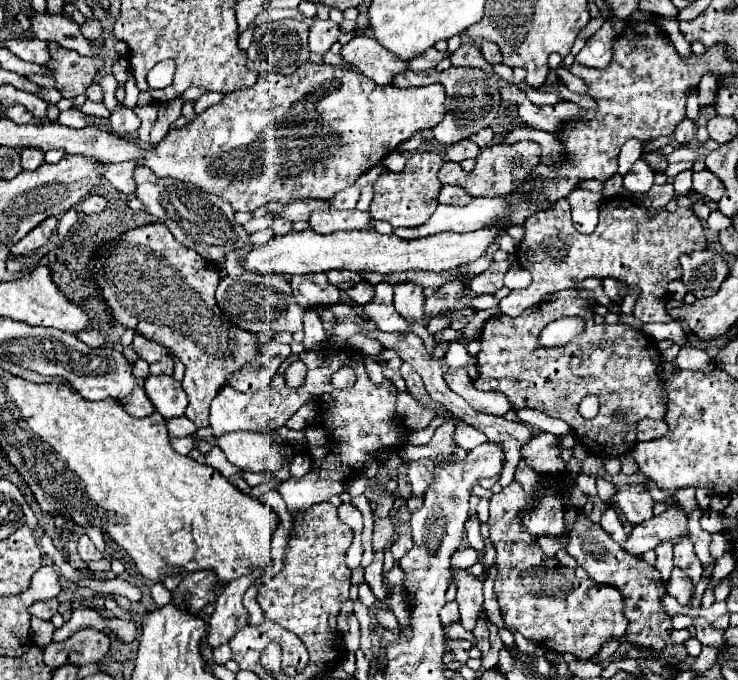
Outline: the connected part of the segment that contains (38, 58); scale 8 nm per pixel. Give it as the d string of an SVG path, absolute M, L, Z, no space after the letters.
M13 38L4 43L4 47L12 51L24 61L32 61L38 65L46 65L50 61L47 42L37 39Z

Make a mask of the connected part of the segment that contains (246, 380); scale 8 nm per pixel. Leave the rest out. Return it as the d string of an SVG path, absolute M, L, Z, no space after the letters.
M274 339L268 341L262 347L258 359L250 367L238 371L236 375L230 375L228 385L232 385L238 391L258 391L258 389L268 387L274 373L290 357L290 353L292 353L290 345L278 343Z

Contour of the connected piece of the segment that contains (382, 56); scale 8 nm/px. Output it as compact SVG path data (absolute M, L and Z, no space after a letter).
M356 35L348 45L344 45L340 55L346 63L356 65L360 73L370 77L376 85L390 85L398 73L408 71L408 61L398 61L398 57L366 35Z

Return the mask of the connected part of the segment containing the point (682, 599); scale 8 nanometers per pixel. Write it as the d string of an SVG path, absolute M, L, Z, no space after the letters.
M674 567L672 575L670 575L670 583L668 583L668 593L674 599L678 599L680 605L686 605L690 601L692 593L694 593L694 587L690 585L690 579L686 577L684 571L680 571L680 569Z

